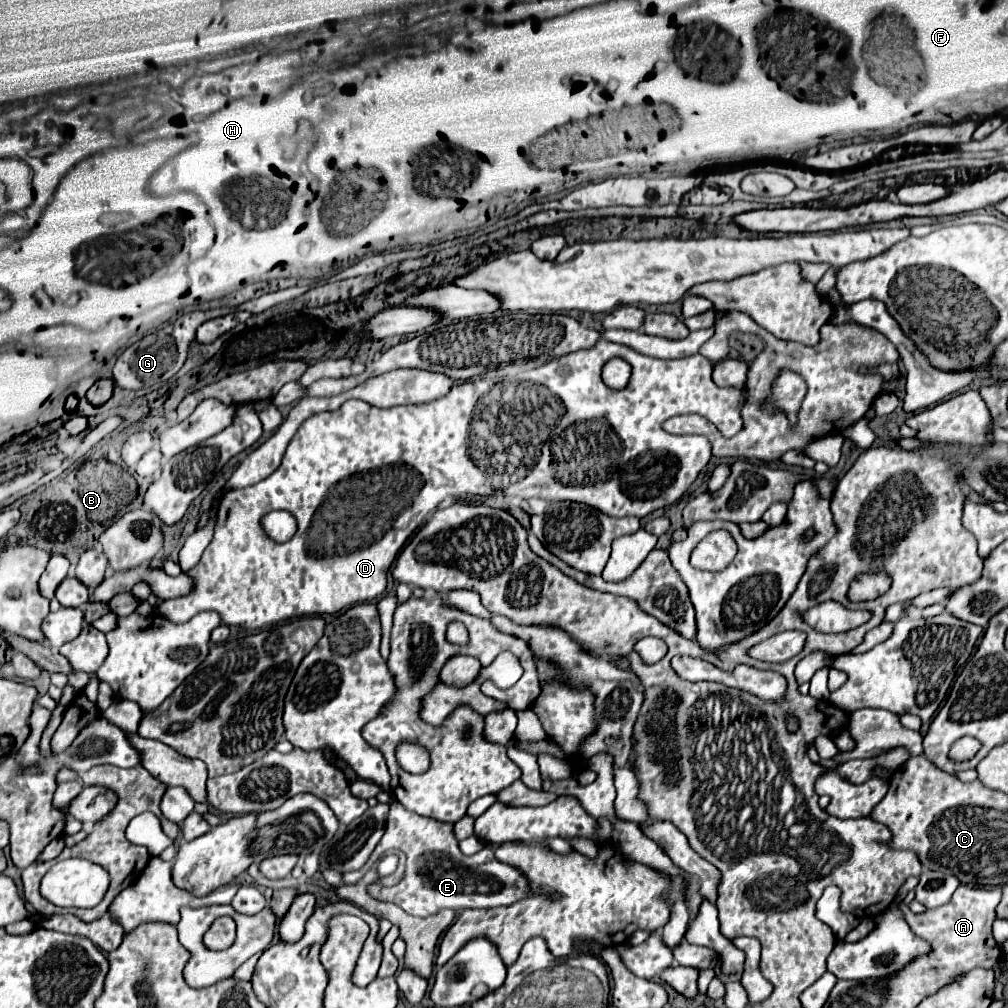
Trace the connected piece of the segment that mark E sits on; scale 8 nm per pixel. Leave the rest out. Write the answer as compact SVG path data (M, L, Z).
M393 800L391 810L387 814L385 834L381 844L377 844L369 862L357 870L343 874L345 884L359 882L367 868L375 864L375 858L381 858L385 850L397 848L407 854L407 872L405 878L391 888L389 900L395 902L411 916L431 916L439 910L467 910L467 908L491 908L491 906L511 906L533 894L529 880L515 866L503 864L495 858L493 850L485 846L475 856L465 856L455 840L453 824L437 822L433 818L425 818L405 810L397 800Z

